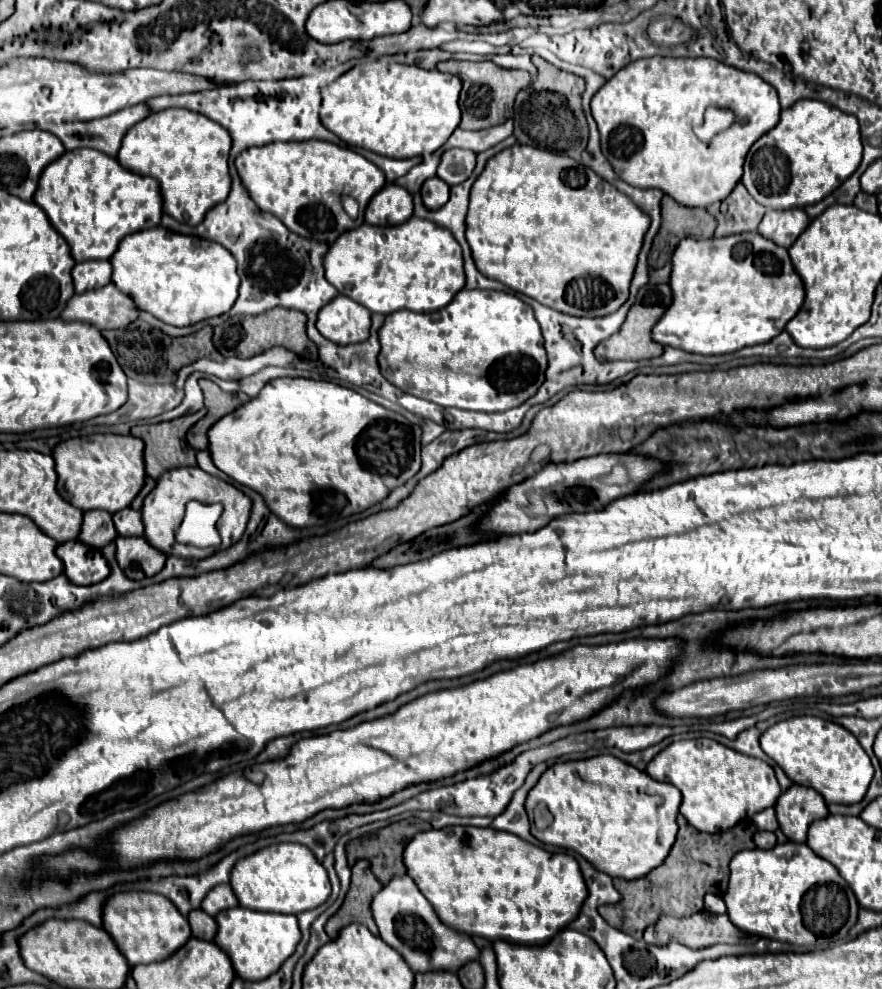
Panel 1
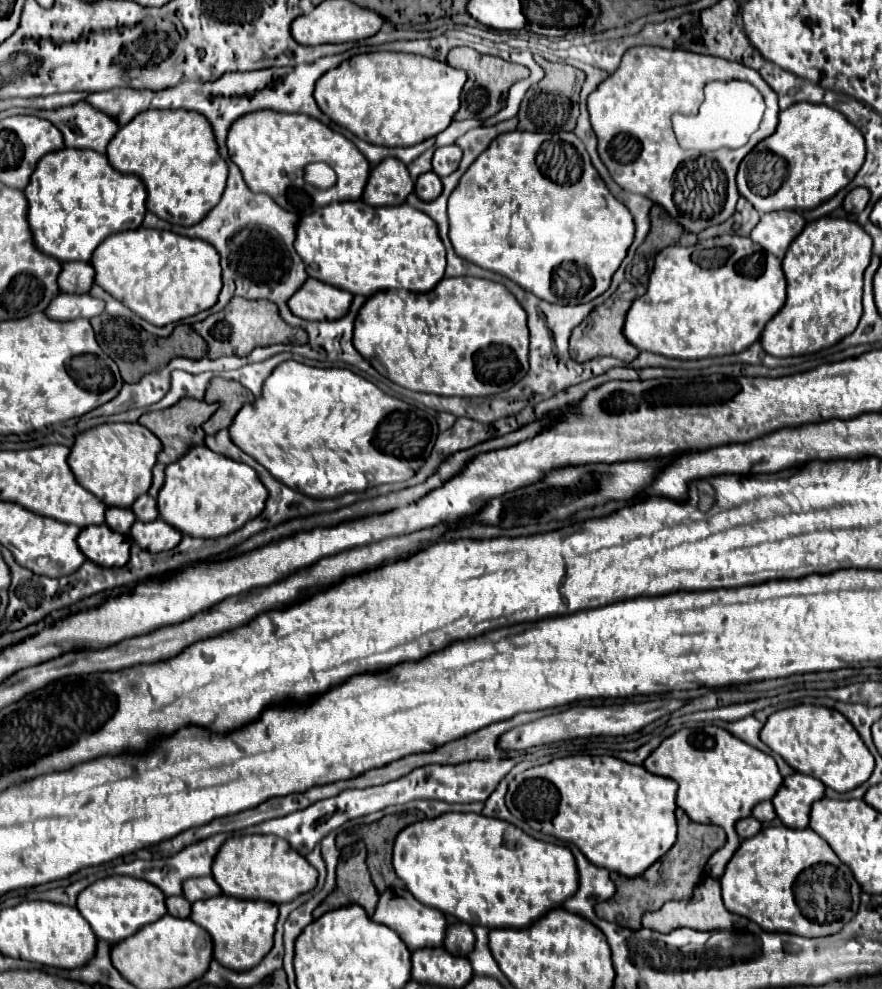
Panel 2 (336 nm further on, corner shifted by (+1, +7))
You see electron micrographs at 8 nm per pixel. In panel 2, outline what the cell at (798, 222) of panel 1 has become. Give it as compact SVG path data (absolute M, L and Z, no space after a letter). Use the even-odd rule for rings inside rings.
M773 211L765 213L759 225L751 233L751 241L783 259L791 241L803 231L805 219L797 211Z

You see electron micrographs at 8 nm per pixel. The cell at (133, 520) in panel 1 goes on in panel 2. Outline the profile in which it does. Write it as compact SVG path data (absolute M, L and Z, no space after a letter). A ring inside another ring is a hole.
M141 495L135 503L133 503L133 513L137 515L139 521L153 521L159 517L159 511L157 511L157 499L151 497L151 495Z

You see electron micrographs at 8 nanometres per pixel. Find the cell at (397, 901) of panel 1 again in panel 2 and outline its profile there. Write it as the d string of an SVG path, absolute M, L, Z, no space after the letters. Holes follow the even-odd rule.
M387 889L385 893L381 893L373 919L377 923L389 925L405 941L409 951L423 949L423 947L437 947L443 945L445 939L445 929L447 929L445 915L439 909L419 903L407 889Z

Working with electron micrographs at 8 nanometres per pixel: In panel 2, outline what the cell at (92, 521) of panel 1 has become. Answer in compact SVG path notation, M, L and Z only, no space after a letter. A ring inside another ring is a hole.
M109 507L107 509L107 525L117 531L117 533L129 533L131 525L135 523L135 513L131 509L121 509L121 507Z

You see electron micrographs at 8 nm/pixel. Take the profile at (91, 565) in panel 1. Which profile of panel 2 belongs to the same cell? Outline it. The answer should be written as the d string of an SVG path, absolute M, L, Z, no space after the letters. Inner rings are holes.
M97 525L85 527L79 533L77 543L85 557L93 563L105 567L119 567L129 561L129 549L133 539L109 529L107 525Z

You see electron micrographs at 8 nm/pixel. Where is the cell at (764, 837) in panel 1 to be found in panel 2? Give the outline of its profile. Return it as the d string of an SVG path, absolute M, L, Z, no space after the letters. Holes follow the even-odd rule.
M745 817L735 823L735 831L741 839L747 839L747 837L753 837L761 831L761 823L755 817Z

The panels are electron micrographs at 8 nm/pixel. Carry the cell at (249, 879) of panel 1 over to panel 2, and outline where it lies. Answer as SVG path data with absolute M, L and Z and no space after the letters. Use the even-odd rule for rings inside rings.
M235 835L229 837L213 859L213 879L225 895L237 899L263 899L271 903L287 903L307 893L317 883L317 871L291 845L273 835Z

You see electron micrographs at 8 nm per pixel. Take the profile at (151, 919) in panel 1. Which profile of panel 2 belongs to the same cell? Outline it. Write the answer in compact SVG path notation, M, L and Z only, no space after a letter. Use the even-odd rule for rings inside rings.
M111 875L105 879L97 879L77 895L75 907L87 919L93 933L111 945L137 933L141 927L161 919L167 913L165 895L155 885L125 875Z

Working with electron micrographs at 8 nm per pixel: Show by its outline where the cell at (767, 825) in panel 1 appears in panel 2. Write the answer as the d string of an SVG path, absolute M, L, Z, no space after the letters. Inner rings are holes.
M763 801L753 809L753 817L757 817L757 821L761 823L769 823L775 819L775 809L771 805L771 801Z

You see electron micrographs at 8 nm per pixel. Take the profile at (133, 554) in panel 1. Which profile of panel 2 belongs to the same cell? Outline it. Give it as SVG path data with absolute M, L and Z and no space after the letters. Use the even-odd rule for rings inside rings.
M155 519L149 523L135 521L131 527L131 537L141 549L149 549L151 553L161 553L177 547L183 535L163 519Z

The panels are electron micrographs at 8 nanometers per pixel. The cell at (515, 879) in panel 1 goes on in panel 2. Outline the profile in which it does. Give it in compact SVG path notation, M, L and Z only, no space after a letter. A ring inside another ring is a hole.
M443 813L439 817L423 819L423 821L411 823L409 827L401 829L397 839L395 839L395 847L393 847L393 867L395 867L397 877L407 885L407 889L413 893L413 897L417 901L421 901L421 903L425 903L429 907L435 907L435 909L439 909L439 911L443 911L447 915L453 915L459 921L465 921L469 925L483 925L483 927L489 927L489 929L495 929L495 927L511 927L511 929L529 927L539 917L543 917L547 911L551 911L555 907L561 907L563 901L577 891L577 867L575 867L575 859L573 859L573 855L571 855L571 851L567 847L533 839L527 833L523 833L519 827L515 827L515 825L511 825L507 821L477 815L477 813Z

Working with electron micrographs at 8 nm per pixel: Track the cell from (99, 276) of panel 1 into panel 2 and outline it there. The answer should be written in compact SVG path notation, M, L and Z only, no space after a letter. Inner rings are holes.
M63 263L63 271L59 273L59 289L63 293L89 293L93 285L95 271L91 263Z

